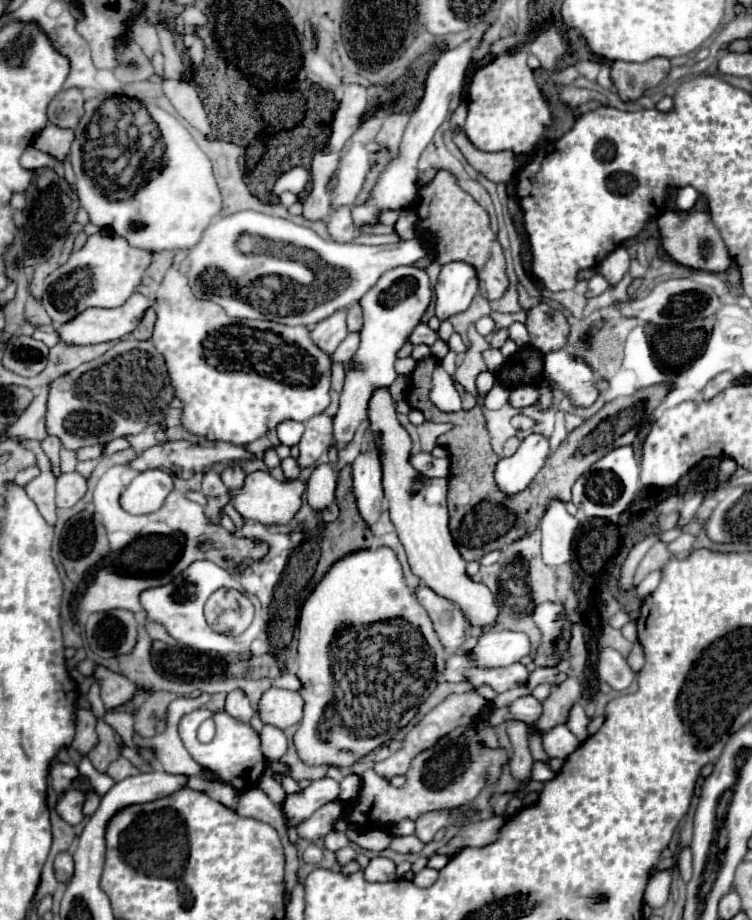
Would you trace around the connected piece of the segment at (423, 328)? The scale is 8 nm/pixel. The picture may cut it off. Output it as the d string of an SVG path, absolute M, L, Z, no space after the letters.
M418 324L416 330L414 330L412 336L410 336L410 342L412 342L412 344L422 344L422 342L424 342L424 344L430 346L430 344L436 340L436 336L438 336L438 334L432 332L426 324Z

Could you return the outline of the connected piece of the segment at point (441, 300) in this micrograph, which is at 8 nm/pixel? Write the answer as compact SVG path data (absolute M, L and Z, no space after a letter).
M448 262L442 266L436 284L436 316L446 320L456 312L464 312L478 294L476 270L468 262Z

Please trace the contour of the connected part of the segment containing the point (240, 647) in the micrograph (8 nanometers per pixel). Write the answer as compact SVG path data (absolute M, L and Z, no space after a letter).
M198 560L194 564L190 564L182 574L178 574L172 584L166 584L166 586L158 586L158 588L148 588L140 594L140 602L142 602L142 608L148 612L148 616L154 620L154 622L160 622L164 624L170 634L194 648L194 650L200 650L203 654L230 654L233 652L244 652L248 650L250 645L256 638L266 638L266 630L268 630L268 618L258 602L256 596L250 594L250 600L254 602L256 606L256 618L252 622L252 626L242 634L242 636L222 636L222 634L216 634L210 630L210 626L206 624L206 618L204 618L204 602L210 598L212 592L216 592L218 588L224 588L224 586L232 586L232 582L238 580L234 578L232 574L228 574L224 568L216 566L214 562L208 562L208 560Z

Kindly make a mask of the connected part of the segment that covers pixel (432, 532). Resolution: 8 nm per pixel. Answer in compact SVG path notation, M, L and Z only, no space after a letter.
M380 388L374 392L370 406L368 406L368 418L370 428L376 436L376 444L382 450L382 476L384 476L384 494L390 502L390 520L398 530L398 538L406 548L408 564L420 580L432 588L438 596L450 600L464 618L474 628L486 628L494 626L496 618L500 614L500 606L496 596L490 592L490 588L482 582L474 582L470 574L466 572L466 560L462 558L450 526L448 526L448 508L446 508L446 492L448 492L448 477L428 480L426 486L418 494L410 494L410 486L416 482L418 472L410 466L408 454L410 454L410 436L408 432L398 424L394 400L386 388Z

